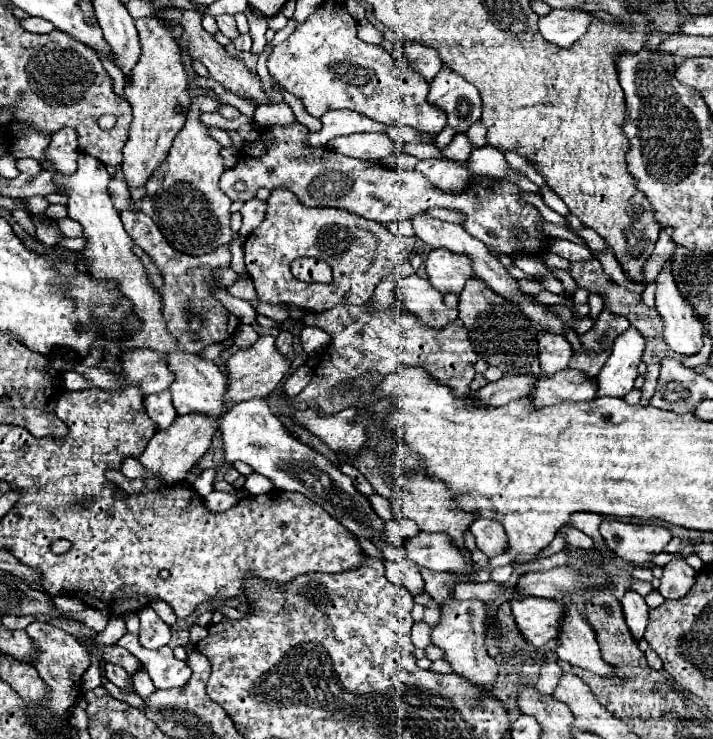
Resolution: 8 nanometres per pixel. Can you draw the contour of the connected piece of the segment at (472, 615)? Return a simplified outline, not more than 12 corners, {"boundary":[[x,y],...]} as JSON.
{"boundary":[[484,601],[442,605],[432,643],[452,671],[492,689],[484,647]]}

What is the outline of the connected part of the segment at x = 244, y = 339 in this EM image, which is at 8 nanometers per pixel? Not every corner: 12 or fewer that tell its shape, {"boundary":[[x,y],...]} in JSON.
{"boundary":[[240,325],[234,343],[244,349],[256,341],[252,325]]}

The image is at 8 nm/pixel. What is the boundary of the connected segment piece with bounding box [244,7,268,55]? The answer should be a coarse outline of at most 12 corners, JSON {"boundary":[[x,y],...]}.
{"boundary":[[254,9],[244,11],[250,23],[252,53],[266,45],[266,17]]}

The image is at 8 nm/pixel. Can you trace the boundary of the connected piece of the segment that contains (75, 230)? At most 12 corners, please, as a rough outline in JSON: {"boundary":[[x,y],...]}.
{"boundary":[[65,217],[58,221],[64,236],[83,237],[82,226]]}

